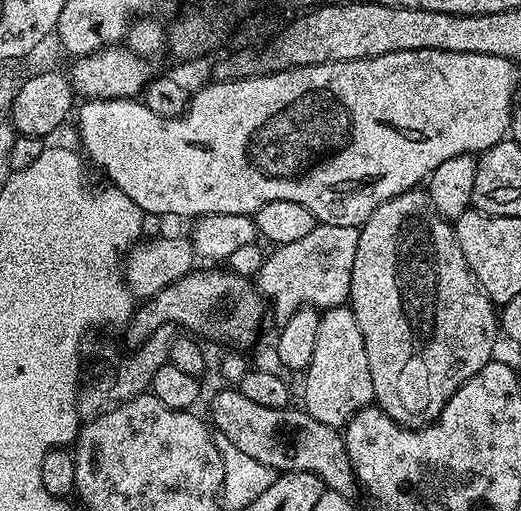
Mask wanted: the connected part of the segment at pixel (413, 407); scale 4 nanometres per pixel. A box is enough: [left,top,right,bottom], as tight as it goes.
[349,189,497,428]

